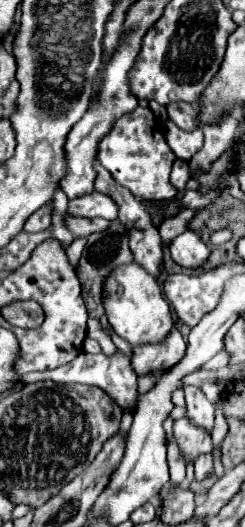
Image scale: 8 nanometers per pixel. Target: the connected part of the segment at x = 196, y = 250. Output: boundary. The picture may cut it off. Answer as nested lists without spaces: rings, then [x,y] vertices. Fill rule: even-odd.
[[[192,230],[182,232],[170,244],[172,260],[182,268],[202,268],[208,262],[210,248]]]

